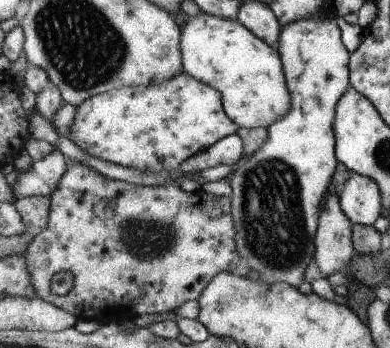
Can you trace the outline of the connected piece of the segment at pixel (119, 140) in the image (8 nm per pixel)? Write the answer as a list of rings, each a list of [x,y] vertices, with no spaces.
[[[186,72],[149,86],[124,86],[113,92],[96,94],[75,107],[77,114],[70,128],[71,141],[90,156],[148,174],[177,171],[186,160],[238,131],[236,123],[225,114],[220,91]]]

